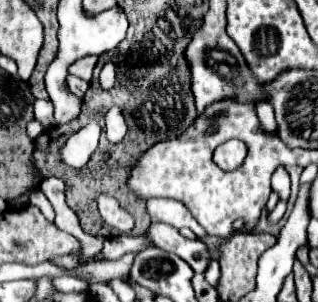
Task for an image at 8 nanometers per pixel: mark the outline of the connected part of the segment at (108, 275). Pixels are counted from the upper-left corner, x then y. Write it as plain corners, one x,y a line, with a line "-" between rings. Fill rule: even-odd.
126,253
124,257
116,261
96,261
96,263
86,263
78,269
72,269
72,277
90,281
90,283
106,283
110,279
120,279
130,273
130,265
134,263
136,253

